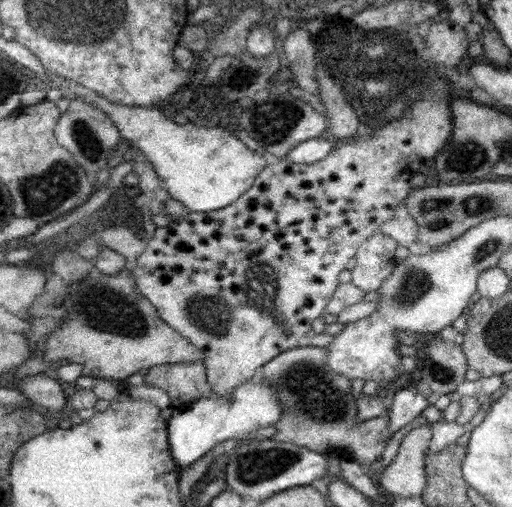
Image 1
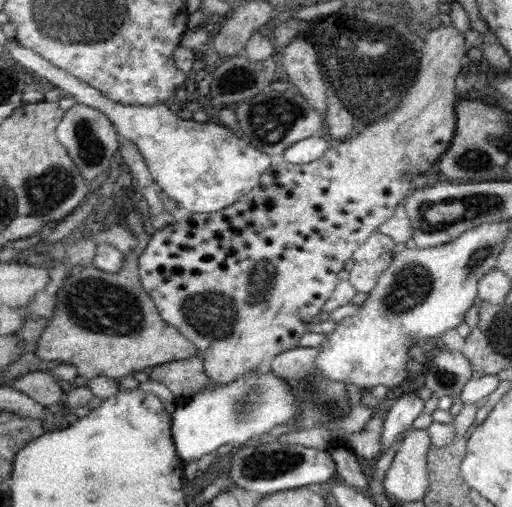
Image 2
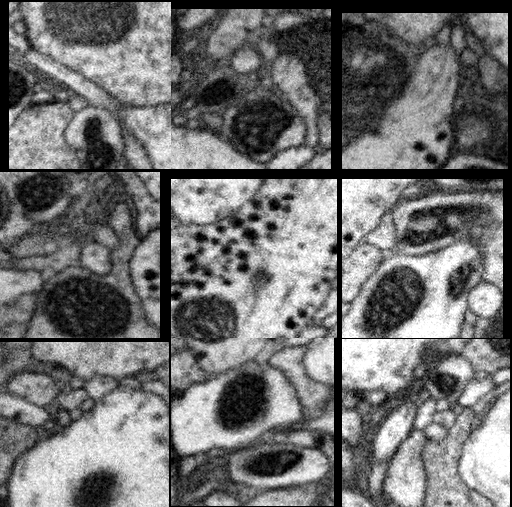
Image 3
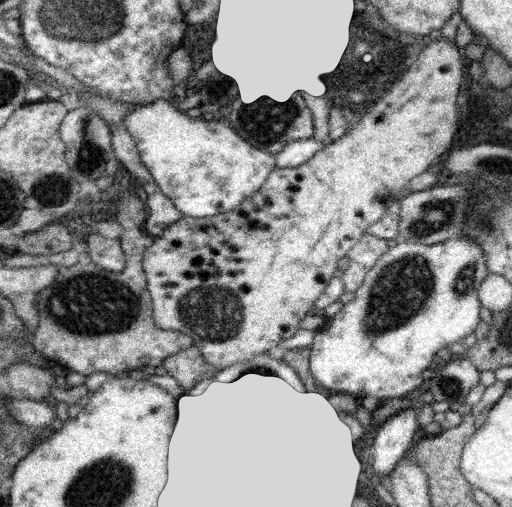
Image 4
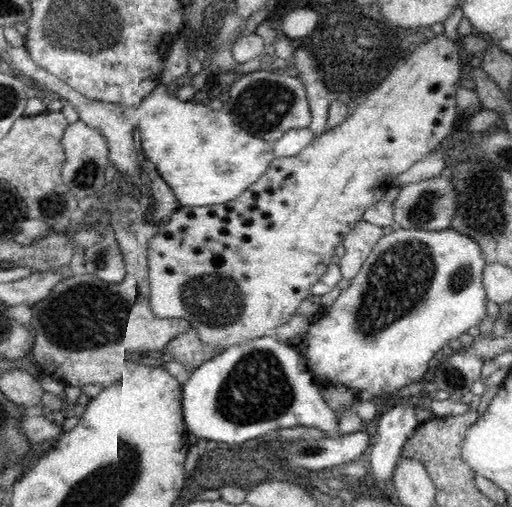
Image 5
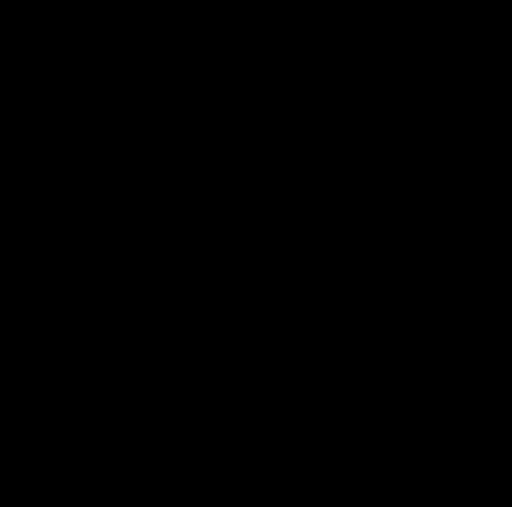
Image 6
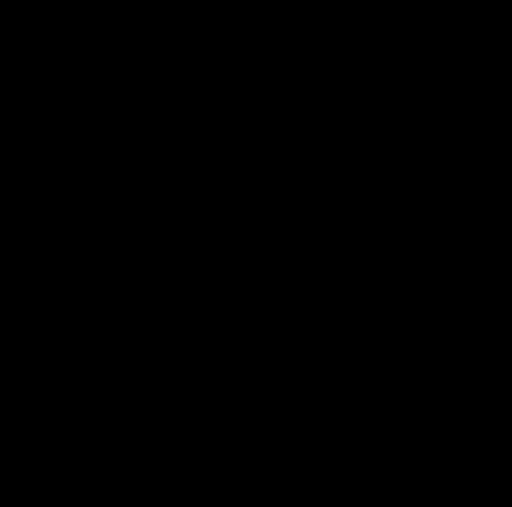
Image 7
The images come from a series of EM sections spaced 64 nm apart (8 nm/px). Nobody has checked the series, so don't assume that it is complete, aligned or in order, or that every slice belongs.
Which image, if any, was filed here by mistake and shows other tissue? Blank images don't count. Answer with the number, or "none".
none

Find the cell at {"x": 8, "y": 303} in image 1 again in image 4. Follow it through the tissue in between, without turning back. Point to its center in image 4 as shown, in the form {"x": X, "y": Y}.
{"x": 11, "y": 283}

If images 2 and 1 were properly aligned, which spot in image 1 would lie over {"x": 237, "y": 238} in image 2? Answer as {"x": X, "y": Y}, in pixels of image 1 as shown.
{"x": 237, "y": 238}

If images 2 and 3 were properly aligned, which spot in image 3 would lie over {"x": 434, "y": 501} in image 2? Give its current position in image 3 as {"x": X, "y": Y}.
{"x": 432, "y": 501}

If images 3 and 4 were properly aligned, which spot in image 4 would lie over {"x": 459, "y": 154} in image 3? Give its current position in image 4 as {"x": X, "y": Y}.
{"x": 463, "y": 142}

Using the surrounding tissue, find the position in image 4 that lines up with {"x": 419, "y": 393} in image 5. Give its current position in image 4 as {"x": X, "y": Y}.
{"x": 418, "y": 405}

